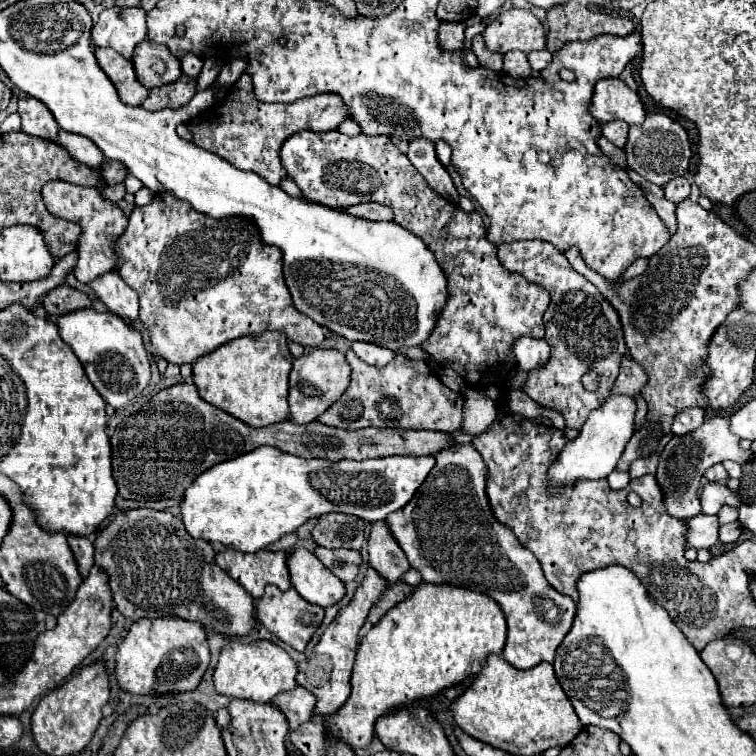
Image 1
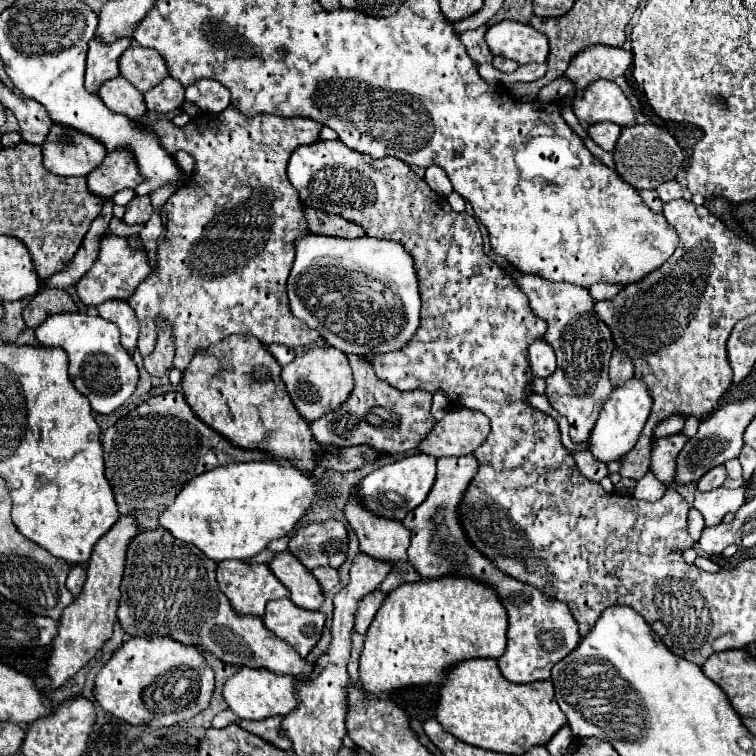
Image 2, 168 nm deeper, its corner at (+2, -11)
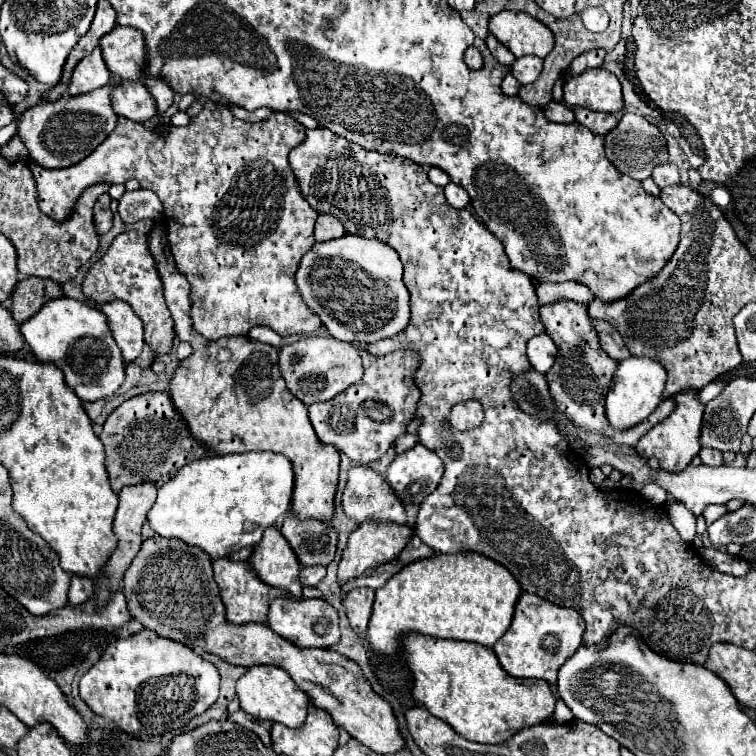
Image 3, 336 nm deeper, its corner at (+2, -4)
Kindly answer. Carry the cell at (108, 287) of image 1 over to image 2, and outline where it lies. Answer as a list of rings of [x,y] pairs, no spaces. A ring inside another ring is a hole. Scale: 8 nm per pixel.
[[[109,299],[99,303],[97,307],[99,317],[115,323],[121,329],[121,343],[127,351],[135,351],[137,347],[137,335],[139,335],[139,323],[137,323],[137,315],[131,311],[127,301],[121,299]]]

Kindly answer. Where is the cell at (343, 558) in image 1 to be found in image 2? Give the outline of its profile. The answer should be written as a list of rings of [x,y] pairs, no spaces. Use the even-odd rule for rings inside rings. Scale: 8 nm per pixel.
[[[317,567],[311,573],[321,583],[321,587],[323,587],[325,593],[329,593],[335,585],[339,585],[339,571],[333,569],[333,567]]]

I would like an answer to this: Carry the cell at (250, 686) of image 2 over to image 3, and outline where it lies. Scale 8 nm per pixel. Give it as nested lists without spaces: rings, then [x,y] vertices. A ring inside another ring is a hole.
[[[253,666],[245,676],[237,680],[237,698],[241,700],[241,708],[259,720],[279,722],[287,728],[301,728],[307,716],[309,698],[307,694],[297,688],[297,684],[291,680],[291,676],[277,668],[277,666]]]

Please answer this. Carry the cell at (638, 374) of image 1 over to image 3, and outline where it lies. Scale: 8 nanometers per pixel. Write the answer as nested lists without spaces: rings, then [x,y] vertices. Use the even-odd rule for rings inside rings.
[[[591,318],[591,320],[593,320],[593,328],[595,328],[597,336],[599,336],[601,348],[603,348],[611,358],[615,358],[617,362],[625,360],[625,358],[629,356],[629,350],[625,348],[625,342],[623,342],[621,334],[619,334],[611,324],[607,324],[605,320],[597,320],[597,318]]]

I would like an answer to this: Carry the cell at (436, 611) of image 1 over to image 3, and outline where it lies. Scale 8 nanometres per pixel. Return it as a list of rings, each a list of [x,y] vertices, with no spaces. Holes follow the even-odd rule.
[[[477,552],[465,554],[433,554],[431,558],[415,560],[401,568],[383,588],[375,592],[373,614],[367,630],[367,640],[373,650],[381,654],[393,654],[399,648],[399,636],[407,632],[419,632],[435,638],[455,638],[455,640],[473,640],[483,646],[493,646],[509,628],[513,618],[513,608],[521,588],[511,572],[489,560],[487,556],[477,556]]]

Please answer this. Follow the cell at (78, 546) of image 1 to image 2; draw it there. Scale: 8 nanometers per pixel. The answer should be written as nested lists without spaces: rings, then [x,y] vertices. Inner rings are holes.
[[[71,565],[69,577],[67,577],[67,589],[77,597],[83,589],[83,583],[85,583],[85,567],[73,567]]]

